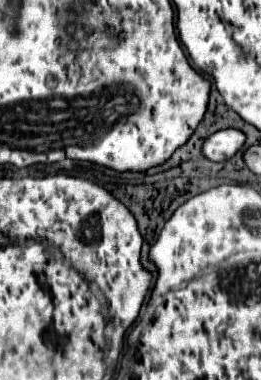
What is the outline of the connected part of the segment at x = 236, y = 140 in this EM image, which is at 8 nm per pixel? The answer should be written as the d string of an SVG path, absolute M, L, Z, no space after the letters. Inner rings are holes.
M223 129L213 133L203 143L203 155L211 161L227 161L231 159L245 143L245 133L239 129Z

